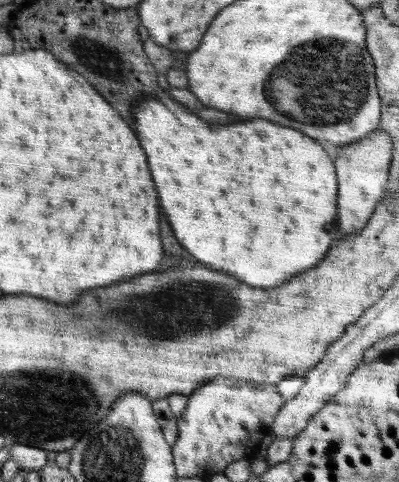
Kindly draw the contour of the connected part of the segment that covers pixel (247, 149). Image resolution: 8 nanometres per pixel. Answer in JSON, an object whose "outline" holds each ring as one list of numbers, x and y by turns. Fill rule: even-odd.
{"outline":[[163,91,157,93,157,99,155,99,155,93,145,95,133,107,133,117,135,117,135,133,139,137,143,151,147,153,149,169,151,169,151,175,153,175,153,181,155,181,157,193,159,193,159,203,161,203,163,211,167,211,165,215,171,223,171,229,173,229,179,245,183,249,187,249,193,257,197,257,201,263,209,265,215,271,225,271,225,273,229,271,247,285,271,288,283,285,283,281,287,281,289,277,315,267,329,251,334,241,334,235,337,234,337,223,335,223,335,219,337,219,337,177,335,177,335,165,333,165,331,157,311,137,307,137,291,127,275,125,275,123,269,123,263,119,253,119,249,123,237,123,237,125,205,123,203,119,199,119,195,113,191,113,189,109,185,109,183,105,173,101]]}

